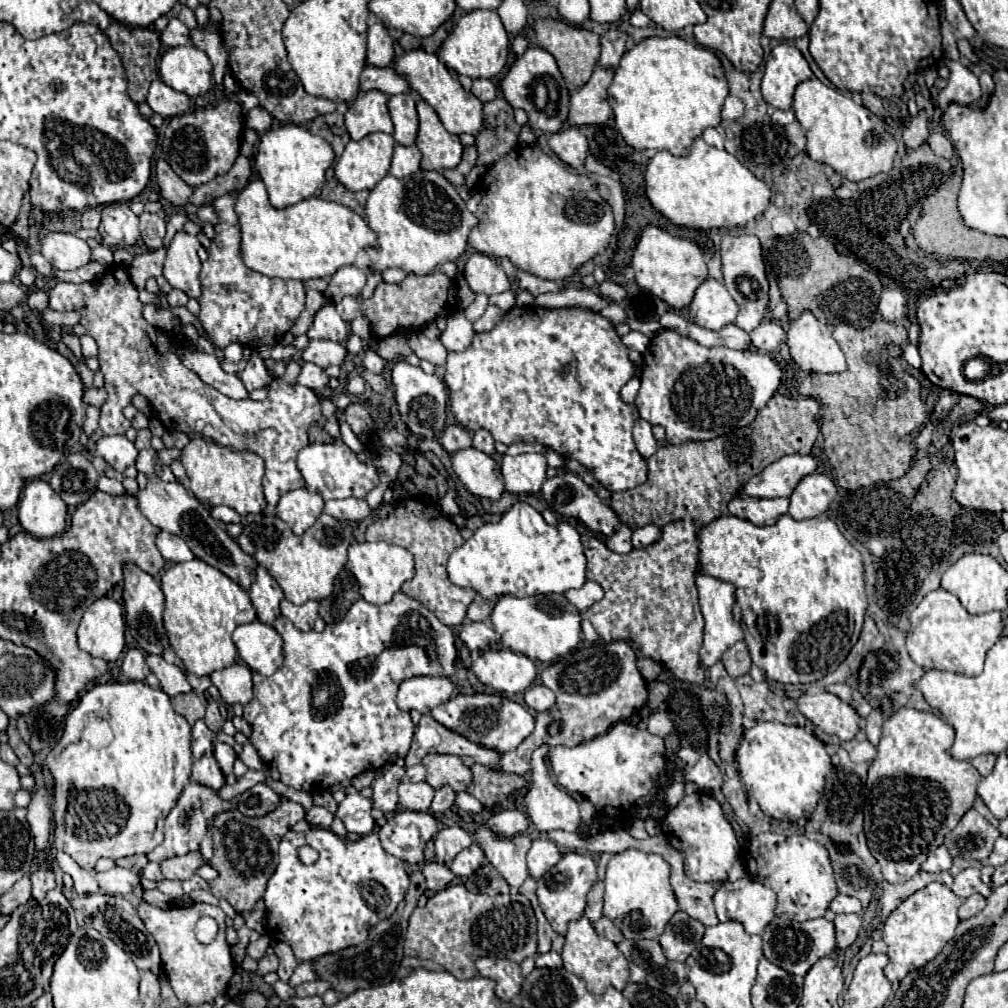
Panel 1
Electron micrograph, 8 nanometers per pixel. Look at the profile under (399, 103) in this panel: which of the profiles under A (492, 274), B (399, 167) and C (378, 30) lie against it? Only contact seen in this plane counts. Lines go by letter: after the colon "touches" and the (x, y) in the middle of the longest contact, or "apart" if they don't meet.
A: apart
B: touches (404, 144)
C: apart

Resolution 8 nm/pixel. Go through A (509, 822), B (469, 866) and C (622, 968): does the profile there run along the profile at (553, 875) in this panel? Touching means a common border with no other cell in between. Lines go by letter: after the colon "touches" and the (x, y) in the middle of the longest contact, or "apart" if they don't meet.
A: apart
B: apart
C: touches (570, 922)

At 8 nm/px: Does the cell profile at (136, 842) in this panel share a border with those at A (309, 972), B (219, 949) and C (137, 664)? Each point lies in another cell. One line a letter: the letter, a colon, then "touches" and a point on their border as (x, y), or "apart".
A: apart
B: apart
C: touches (136, 679)

